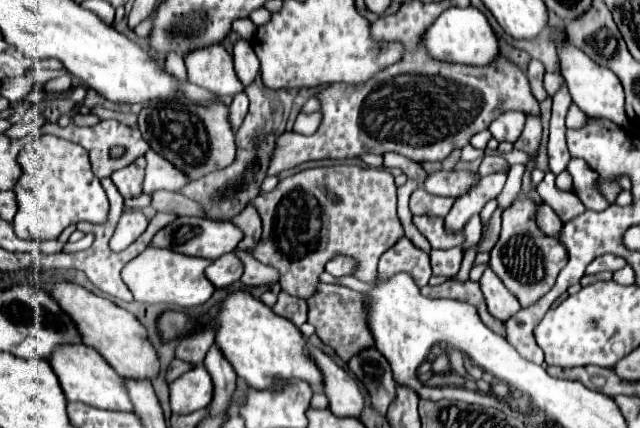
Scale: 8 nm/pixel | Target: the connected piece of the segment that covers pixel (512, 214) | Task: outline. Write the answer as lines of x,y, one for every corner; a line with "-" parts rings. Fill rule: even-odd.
526,165
526,175
522,179
522,197
502,213
502,231
500,231
500,239
498,243
492,247
490,253
490,267
494,269
494,273
506,283
506,287
510,291
514,291
514,295
518,297
522,307
528,307
532,303
536,303
542,295
546,295
554,283
558,273
562,271
562,267
568,263
568,253
566,247
552,239
546,237
534,221
534,203
530,203
524,195
532,189
530,185
530,171
532,165

